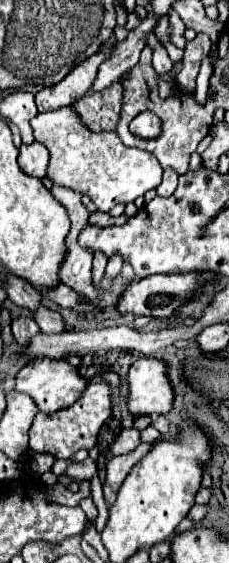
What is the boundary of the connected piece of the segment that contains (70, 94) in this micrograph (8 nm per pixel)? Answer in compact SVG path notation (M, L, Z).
M105 46L99 54L95 54L93 58L87 58L81 66L73 68L59 84L55 84L53 88L45 88L45 90L37 92L37 96L35 96L37 110L39 112L57 110L61 106L73 104L83 94L87 94L89 86L93 84L93 78L97 76L97 66L99 66L99 62L105 60L105 54L109 54L109 50L111 48Z

